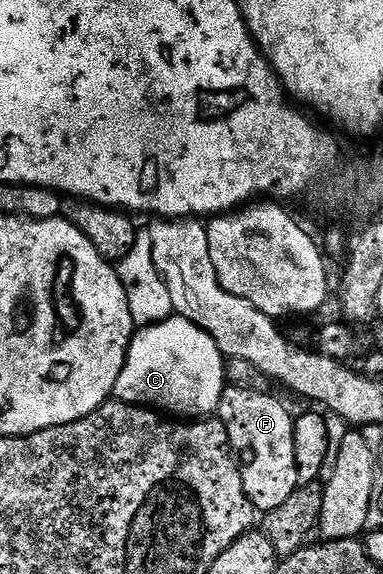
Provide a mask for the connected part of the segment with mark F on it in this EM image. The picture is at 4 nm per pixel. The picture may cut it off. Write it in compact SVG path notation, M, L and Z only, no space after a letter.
M227 386L218 396L217 418L228 429L230 449L242 469L244 493L255 512L280 509L299 487L294 444L295 416L273 394L252 393L252 389Z

